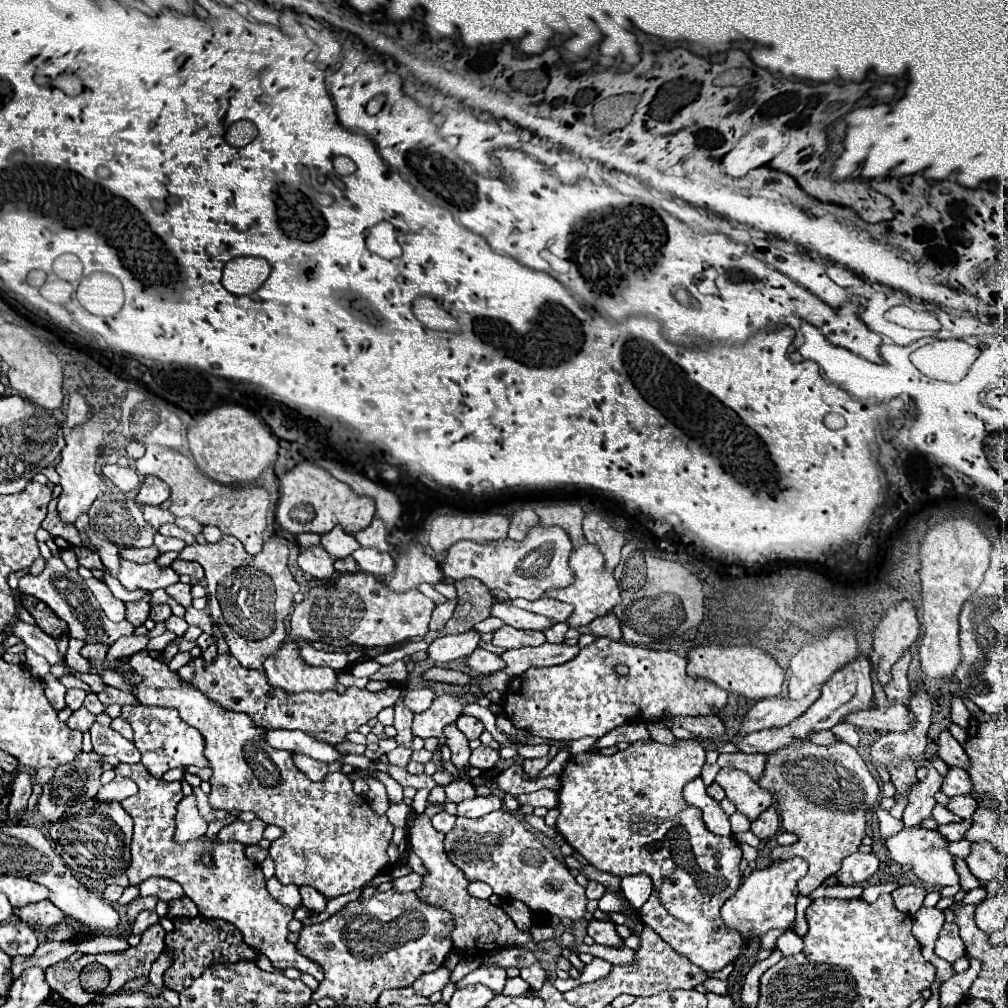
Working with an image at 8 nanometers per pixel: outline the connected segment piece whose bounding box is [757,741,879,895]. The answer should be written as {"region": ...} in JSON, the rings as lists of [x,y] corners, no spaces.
{"region":[[[811,741],[795,743],[785,749],[777,749],[775,753],[767,755],[765,771],[761,779],[757,781],[763,789],[769,789],[777,793],[777,813],[781,815],[781,823],[785,831],[795,833],[799,841],[789,847],[777,847],[773,849],[773,859],[787,859],[787,857],[803,857],[809,863],[809,873],[799,881],[799,893],[809,895],[813,889],[817,889],[829,875],[835,875],[841,869],[841,861],[857,851],[861,845],[861,839],[865,837],[865,811],[871,809],[879,799],[879,785],[875,777],[865,767],[861,755],[857,749],[853,749],[847,743],[835,743],[835,745],[815,745]]]}

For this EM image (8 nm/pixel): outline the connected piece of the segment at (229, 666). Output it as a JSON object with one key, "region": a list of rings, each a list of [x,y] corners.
{"region":[[[229,653],[217,655],[211,663],[207,663],[203,657],[195,657],[179,669],[179,677],[185,683],[191,683],[199,691],[203,691],[211,701],[219,703],[221,707],[247,713],[259,727],[299,729],[303,733],[309,733],[311,737],[317,737],[319,741],[327,741],[331,745],[345,741],[347,733],[357,731],[363,723],[377,717],[377,713],[381,709],[395,705],[401,697],[399,687],[387,687],[377,693],[371,693],[371,691],[359,689],[359,687],[349,687],[341,695],[335,691],[287,693],[279,687],[269,685],[261,671],[241,667],[239,661],[235,661],[233,655],[229,655]]]}

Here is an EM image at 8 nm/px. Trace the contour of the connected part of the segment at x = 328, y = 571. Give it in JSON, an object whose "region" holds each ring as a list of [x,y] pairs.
{"region":[[[311,545],[307,549],[301,549],[299,567],[317,579],[331,579],[335,575],[333,557],[321,545]]]}

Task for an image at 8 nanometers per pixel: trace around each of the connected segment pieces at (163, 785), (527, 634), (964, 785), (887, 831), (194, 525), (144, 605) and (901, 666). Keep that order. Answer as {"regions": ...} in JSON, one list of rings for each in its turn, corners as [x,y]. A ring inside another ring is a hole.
{"regions":[[[[121,763],[119,767],[115,767],[115,773],[133,779],[139,787],[137,795],[121,801],[123,809],[135,821],[135,831],[131,841],[131,863],[125,871],[131,885],[145,881],[147,877],[167,877],[177,881],[183,887],[185,895],[199,907],[199,913],[203,917],[225,919],[233,923],[243,933],[243,941],[251,949],[263,953],[275,969],[293,967],[301,973],[313,975],[321,983],[323,969],[317,963],[303,959],[303,955],[295,951],[295,945],[287,943],[289,935],[287,923],[293,919],[293,909],[283,907],[279,901],[275,901],[269,895],[269,891],[265,889],[265,877],[261,865],[247,859],[245,845],[239,841],[221,841],[219,835],[213,837],[203,835],[185,845],[177,845],[173,841],[173,835],[175,835],[177,803],[183,799],[181,783],[179,781],[167,783],[163,779],[155,779],[141,763],[137,765]],[[207,853],[213,859],[211,865],[203,863],[203,857]]],[[[503,625],[499,631],[493,633],[493,645],[499,645],[503,649],[517,649],[517,647],[537,647],[545,643],[545,635],[541,631],[521,631]]],[[[949,767],[941,791],[947,797],[953,797],[953,795],[971,795],[971,781],[969,781],[967,771],[963,771],[959,767]]],[[[877,807],[877,819],[879,819],[879,831],[881,831],[881,837],[885,839],[887,835],[895,835],[895,831],[899,831],[903,827],[903,823],[899,819],[893,819],[889,815],[889,811]]],[[[191,517],[176,518],[175,523],[177,526],[189,531],[193,535],[197,535],[203,530],[203,525]]],[[[147,595],[147,597],[139,599],[139,601],[127,603],[127,605],[125,605],[125,609],[127,609],[127,621],[133,623],[135,627],[143,625],[143,621],[149,617],[149,609],[151,609],[149,601],[151,601],[151,597]]],[[[903,651],[901,659],[891,667],[891,681],[883,687],[889,701],[895,701],[895,703],[903,703],[907,705],[907,699],[911,697],[911,689],[909,689],[909,679],[907,679],[907,669],[909,669],[909,661],[911,661],[911,655],[909,651]]]]}

